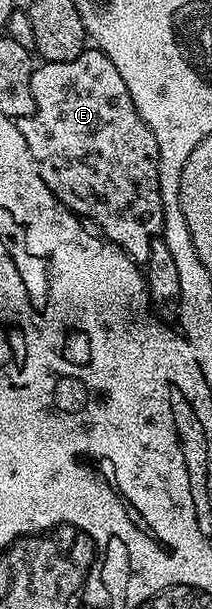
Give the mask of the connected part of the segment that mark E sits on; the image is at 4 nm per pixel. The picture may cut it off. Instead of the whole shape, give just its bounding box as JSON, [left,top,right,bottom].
[19,47,163,263]

